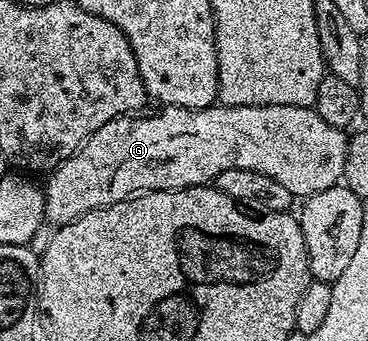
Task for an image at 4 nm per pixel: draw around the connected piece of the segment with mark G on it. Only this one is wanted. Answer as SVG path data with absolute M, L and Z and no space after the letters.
M214 103L208 109L184 109L174 105L166 105L156 110L150 117L146 115L116 117L111 123L99 127L99 131L92 133L84 143L77 149L77 152L65 160L58 169L54 169L48 174L49 181L43 185L45 195L45 218L44 220L52 224L53 227L69 225L71 222L79 219L88 212L95 211L99 208L106 208L108 205L117 204L120 201L128 201L134 195L143 193L154 193L155 191L167 191L168 189L190 189L193 185L209 185L216 182L223 171L232 169L246 169L247 171L259 171L259 175L268 175L269 178L278 181L282 187L287 187L294 198L306 199L317 192L327 191L328 188L336 186L345 176L345 160L347 159L347 147L349 142L346 134L342 130L336 129L330 123L325 123L313 107L304 109L294 105L223 105Z

